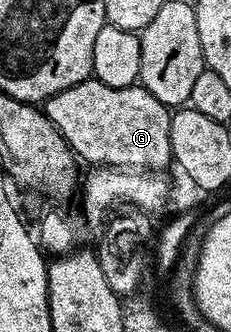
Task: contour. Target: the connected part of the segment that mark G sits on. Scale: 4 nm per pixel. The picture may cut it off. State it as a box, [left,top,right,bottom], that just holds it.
[42,77,173,173]

